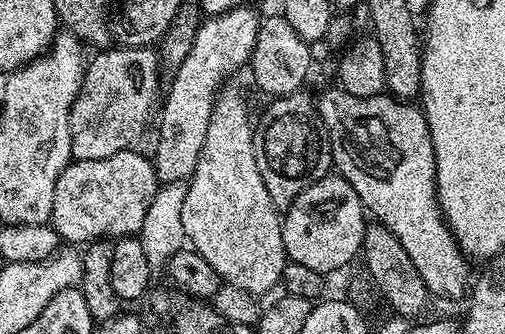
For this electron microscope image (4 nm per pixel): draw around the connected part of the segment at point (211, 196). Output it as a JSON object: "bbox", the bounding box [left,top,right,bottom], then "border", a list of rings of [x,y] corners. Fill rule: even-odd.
{"bbox":[183,87,287,298],"border":[[[222,87],[217,94],[217,101],[211,110],[211,122],[207,122],[207,138],[203,138],[199,162],[187,181],[183,198],[184,239],[193,243],[190,244],[192,251],[207,258],[211,270],[215,270],[224,283],[261,298],[264,292],[281,284],[281,275],[287,263],[281,233],[283,216],[271,202],[271,194],[267,194],[267,186],[263,186],[263,178],[255,162],[255,124],[251,116],[249,120],[249,104],[229,87]]]}

